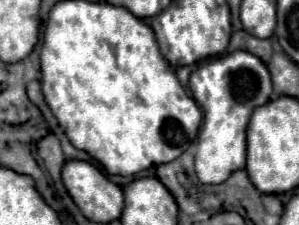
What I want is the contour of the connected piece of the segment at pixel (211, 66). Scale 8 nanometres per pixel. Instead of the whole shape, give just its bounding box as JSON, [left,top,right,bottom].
[189,50,272,184]

